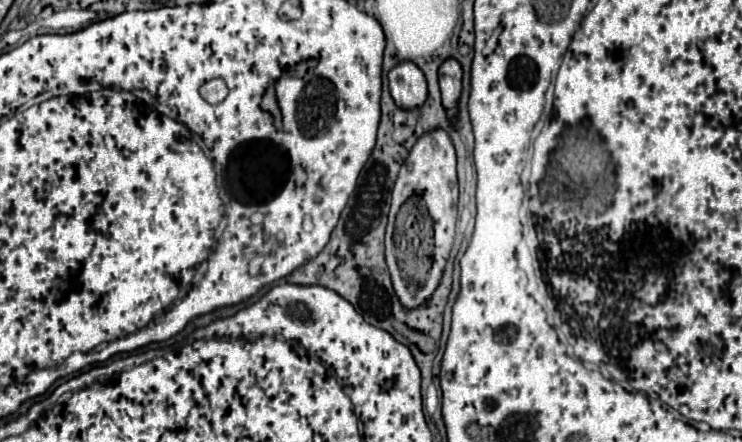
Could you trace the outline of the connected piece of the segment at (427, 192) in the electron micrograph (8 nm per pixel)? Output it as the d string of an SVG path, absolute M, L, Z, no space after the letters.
M444 130L428 132L416 142L400 168L392 190L386 230L386 264L394 292L406 310L426 304L442 280L454 242L456 204L458 186L454 146Z

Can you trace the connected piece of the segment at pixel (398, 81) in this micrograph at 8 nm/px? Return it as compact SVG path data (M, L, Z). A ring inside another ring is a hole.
M402 62L388 74L390 94L398 108L420 108L428 98L428 86L422 70L414 62Z

